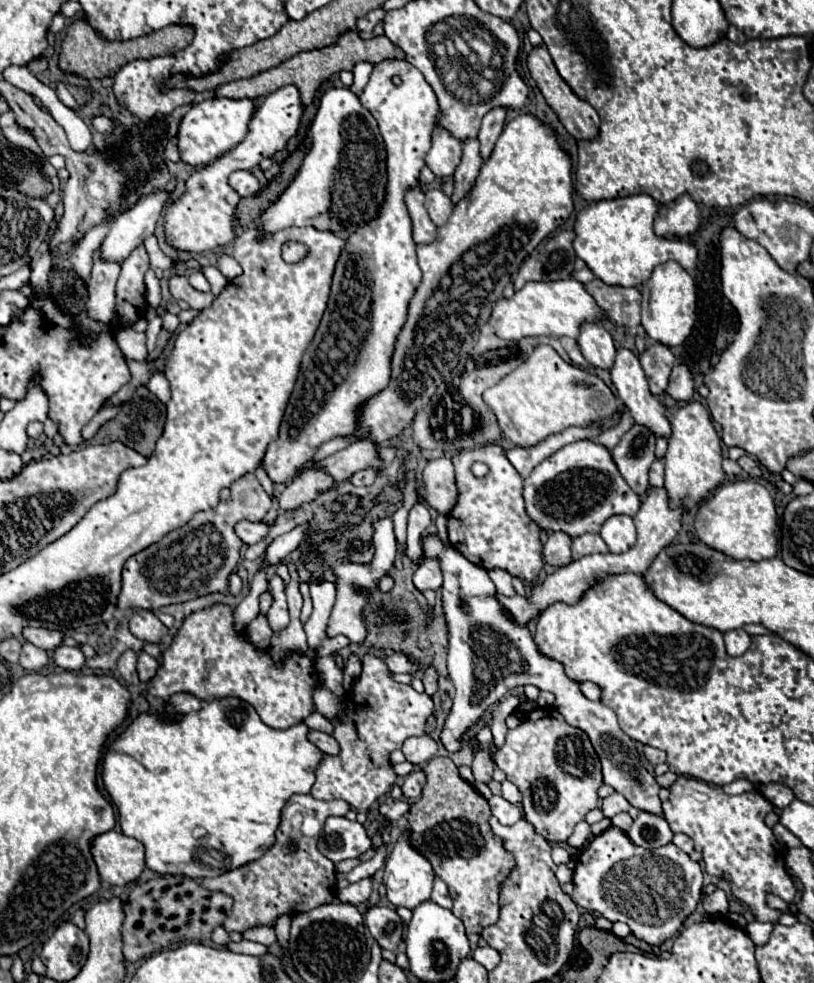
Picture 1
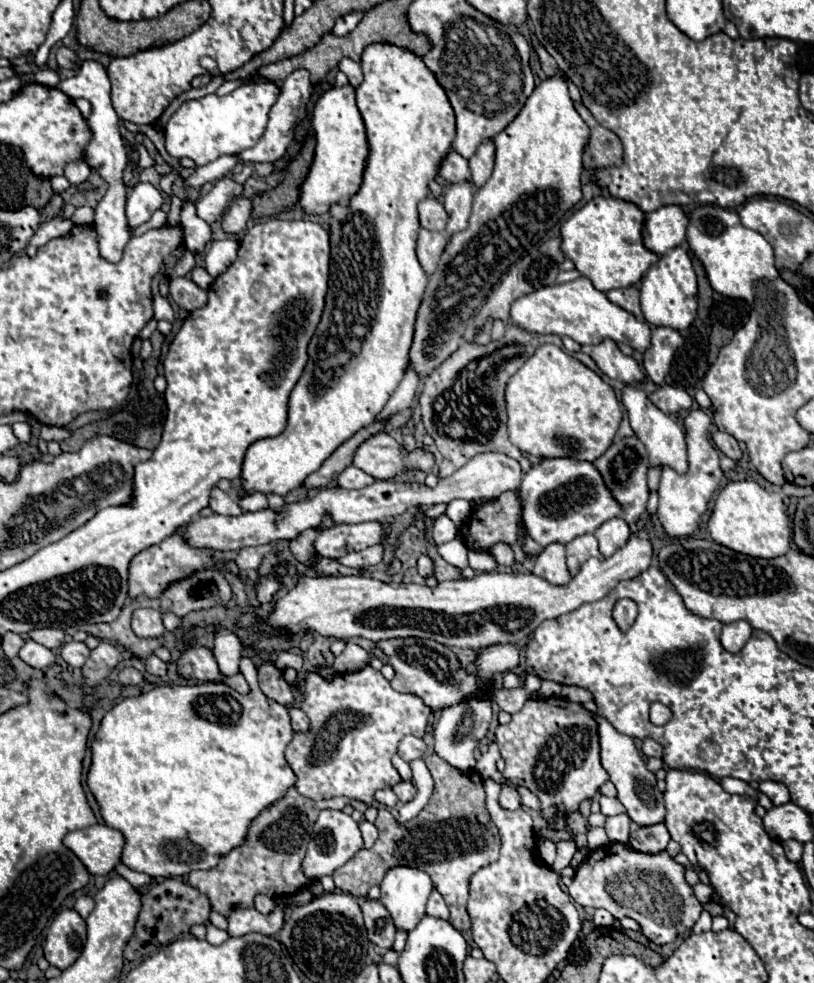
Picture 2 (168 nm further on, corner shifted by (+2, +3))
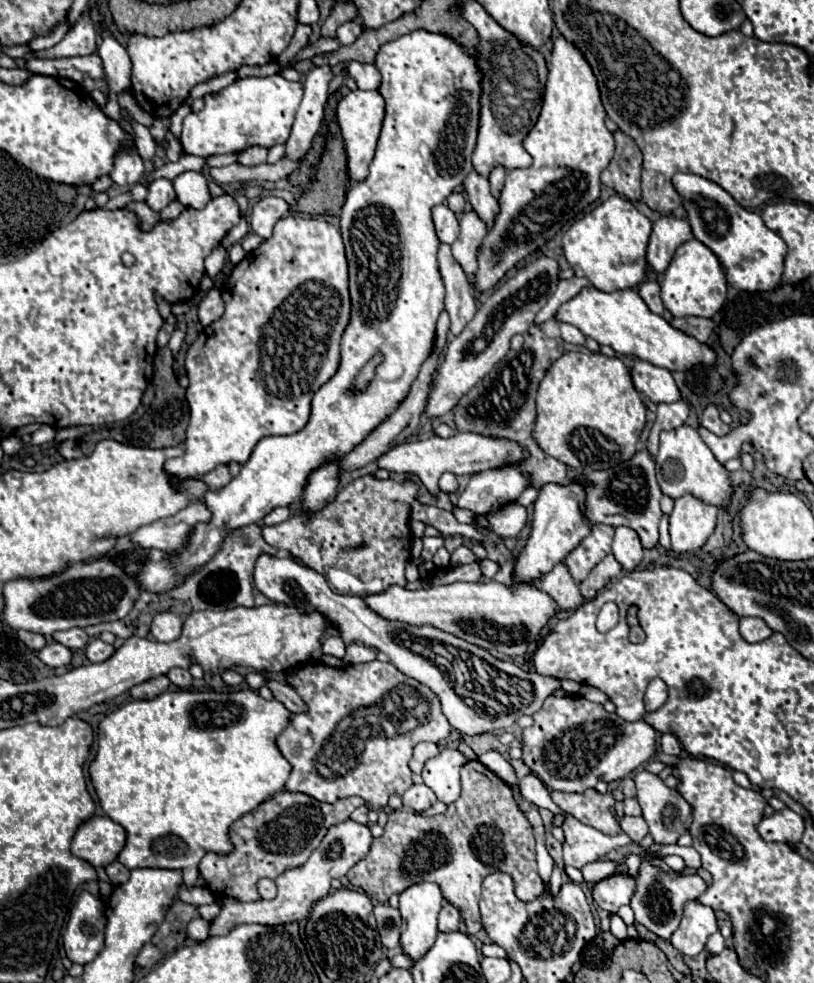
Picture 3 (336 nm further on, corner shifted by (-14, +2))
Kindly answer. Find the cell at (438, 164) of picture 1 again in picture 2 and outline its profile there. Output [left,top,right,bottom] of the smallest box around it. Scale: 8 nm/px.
[440,152,470,184]

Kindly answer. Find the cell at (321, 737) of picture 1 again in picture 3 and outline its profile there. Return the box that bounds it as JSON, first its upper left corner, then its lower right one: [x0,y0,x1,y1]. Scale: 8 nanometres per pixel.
[266,679,308,713]

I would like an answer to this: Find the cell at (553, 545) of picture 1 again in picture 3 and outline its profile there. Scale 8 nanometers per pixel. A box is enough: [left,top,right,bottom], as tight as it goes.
[540,563,584,611]

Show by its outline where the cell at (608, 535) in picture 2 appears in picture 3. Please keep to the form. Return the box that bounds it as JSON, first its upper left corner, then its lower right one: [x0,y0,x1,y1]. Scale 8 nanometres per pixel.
[612,527,642,571]

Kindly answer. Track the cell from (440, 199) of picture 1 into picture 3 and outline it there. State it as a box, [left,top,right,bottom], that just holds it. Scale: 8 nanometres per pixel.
[432,205,460,243]

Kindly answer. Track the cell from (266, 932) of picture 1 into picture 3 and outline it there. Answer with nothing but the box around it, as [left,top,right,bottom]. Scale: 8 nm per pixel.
[210,819,374,935]

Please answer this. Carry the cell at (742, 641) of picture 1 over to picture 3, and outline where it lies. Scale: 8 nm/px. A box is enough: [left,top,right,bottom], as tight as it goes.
[740,617,774,643]

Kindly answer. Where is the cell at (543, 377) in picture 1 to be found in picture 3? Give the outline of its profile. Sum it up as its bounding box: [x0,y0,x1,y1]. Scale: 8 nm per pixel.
[532,351,646,473]

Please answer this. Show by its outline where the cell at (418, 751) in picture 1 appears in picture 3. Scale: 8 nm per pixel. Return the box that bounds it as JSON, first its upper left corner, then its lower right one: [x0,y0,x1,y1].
[410,743,440,773]

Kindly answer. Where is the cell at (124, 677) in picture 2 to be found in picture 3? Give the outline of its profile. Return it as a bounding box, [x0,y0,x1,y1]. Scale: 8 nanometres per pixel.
[130,675,170,699]

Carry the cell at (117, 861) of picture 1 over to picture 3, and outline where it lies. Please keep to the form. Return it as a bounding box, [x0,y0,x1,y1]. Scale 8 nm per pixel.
[72,815,126,867]

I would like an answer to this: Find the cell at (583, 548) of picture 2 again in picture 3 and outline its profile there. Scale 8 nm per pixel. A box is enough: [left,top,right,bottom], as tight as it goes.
[580,553,622,599]

